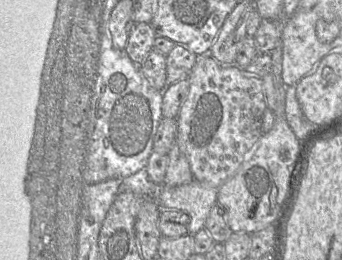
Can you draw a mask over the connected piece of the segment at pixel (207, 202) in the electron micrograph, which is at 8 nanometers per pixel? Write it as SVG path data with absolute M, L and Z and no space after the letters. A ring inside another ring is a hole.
M196 180L179 186L161 186L158 204L161 209L176 209L189 217L188 234L204 229L205 221L217 202L218 190Z

